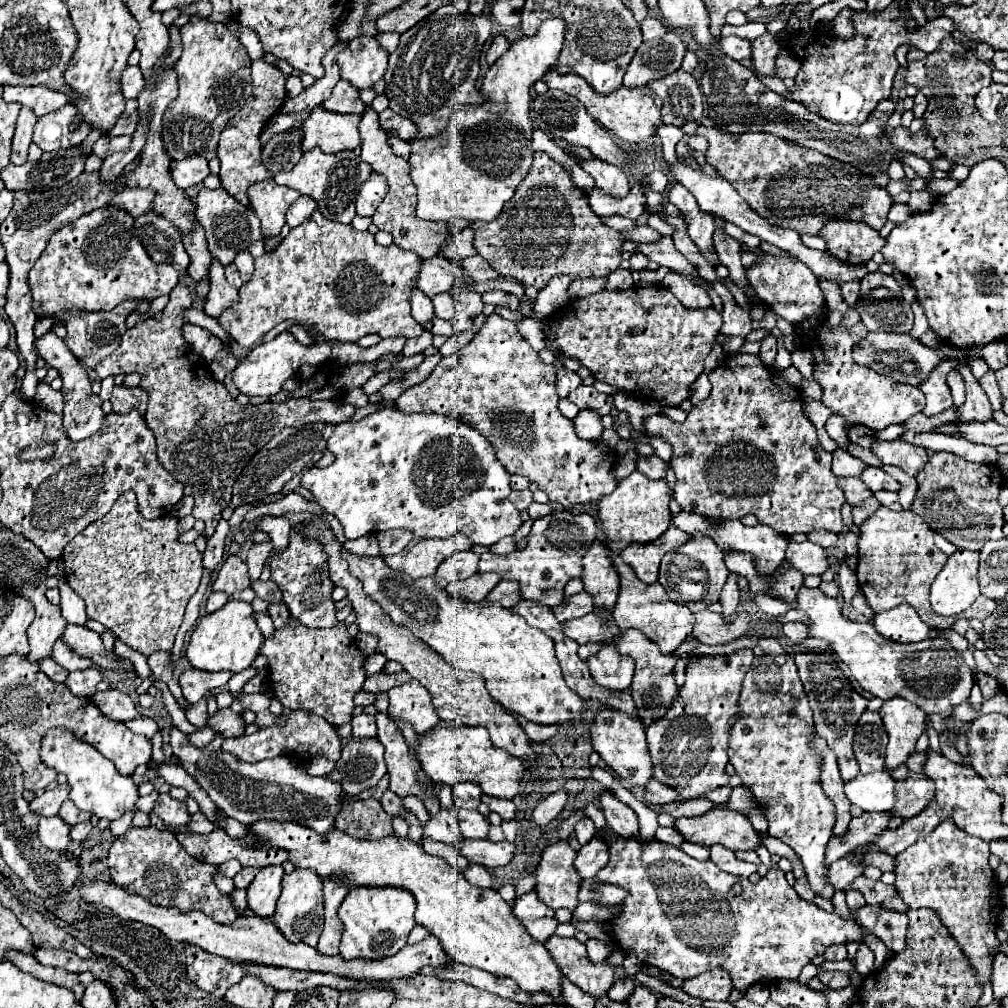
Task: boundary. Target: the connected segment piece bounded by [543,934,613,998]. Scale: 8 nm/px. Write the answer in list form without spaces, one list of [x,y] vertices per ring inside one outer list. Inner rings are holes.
[[[553,934],[543,946],[551,952],[561,972],[593,998],[605,996],[613,986],[613,968],[607,962],[589,962],[585,944],[581,944],[579,940]]]

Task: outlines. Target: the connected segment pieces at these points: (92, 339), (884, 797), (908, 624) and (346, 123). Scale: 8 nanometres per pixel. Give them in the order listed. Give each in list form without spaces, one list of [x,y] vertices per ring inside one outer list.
[[[129,300],[127,304],[119,304],[115,310],[111,312],[63,312],[57,314],[59,320],[65,320],[65,328],[67,328],[67,338],[65,344],[67,348],[77,356],[77,360],[85,366],[85,368],[95,368],[97,360],[103,360],[105,356],[109,356],[113,350],[117,350],[121,336],[125,334],[125,318],[127,314],[131,314],[131,310],[137,306],[137,300]]]
[[[879,770],[853,778],[849,784],[845,784],[845,794],[851,804],[865,812],[885,812],[897,804],[895,784],[897,780],[891,778],[887,770]]]
[[[899,604],[889,612],[877,614],[877,622],[873,622],[873,626],[881,636],[899,642],[919,642],[929,638],[931,632],[911,604]]]
[[[315,108],[303,122],[303,152],[319,146],[325,154],[339,150],[355,150],[361,144],[357,114],[335,114],[325,108]]]

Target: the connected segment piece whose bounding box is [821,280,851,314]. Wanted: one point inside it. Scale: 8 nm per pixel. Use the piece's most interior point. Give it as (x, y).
(835, 303)

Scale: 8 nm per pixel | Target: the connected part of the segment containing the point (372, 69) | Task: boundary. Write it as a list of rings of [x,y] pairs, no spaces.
[[[375,38],[351,40],[347,50],[337,56],[341,66],[341,78],[349,80],[355,88],[373,88],[377,80],[383,78],[387,70],[389,52],[381,48]]]

